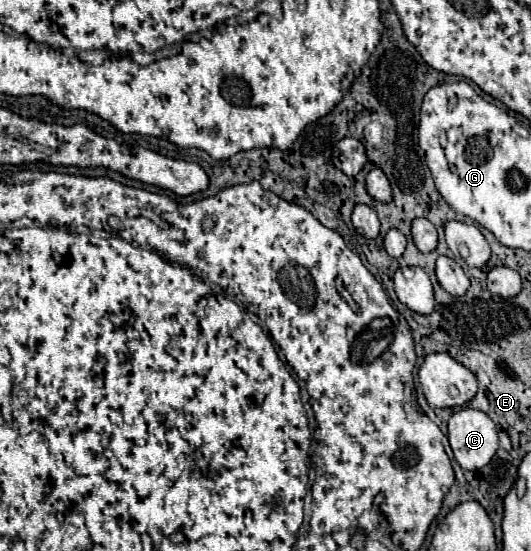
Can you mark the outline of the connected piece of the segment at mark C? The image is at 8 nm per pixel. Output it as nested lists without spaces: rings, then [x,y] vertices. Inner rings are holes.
[[[463,408],[451,416],[447,438],[463,470],[487,466],[499,448],[497,426],[485,412],[473,408]]]

